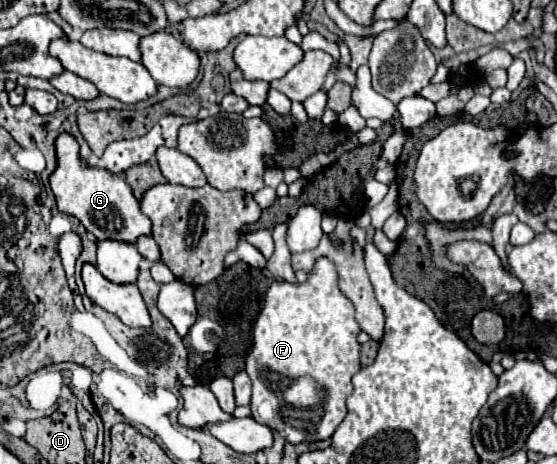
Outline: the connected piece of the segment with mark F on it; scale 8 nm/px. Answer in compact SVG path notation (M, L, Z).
M317 260L313 272L307 282L289 284L289 282L273 282L265 308L261 310L255 330L253 330L253 350L249 352L245 364L247 374L253 382L253 398L251 410L253 418L261 424L269 424L275 432L279 432L287 442L317 442L333 436L337 426L347 416L345 400L353 392L351 378L359 372L359 352L361 346L357 342L357 334L361 332L355 322L353 304L345 296L341 296L337 288L337 272L331 260Z

